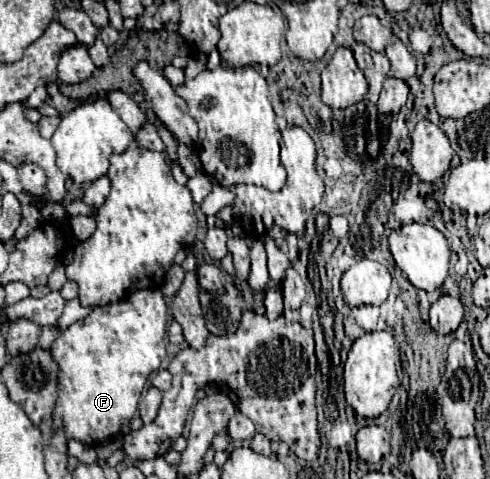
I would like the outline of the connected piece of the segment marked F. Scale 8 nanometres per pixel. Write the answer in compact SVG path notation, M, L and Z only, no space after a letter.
M148 288L132 292L116 304L98 306L84 320L78 320L70 328L66 328L50 348L52 358L58 364L58 398L54 406L52 426L64 428L68 440L74 438L88 446L98 446L106 438L128 430L128 424L138 410L138 400L150 372L158 370L162 358L166 356L166 318L168 308L164 302L164 294L158 288Z

